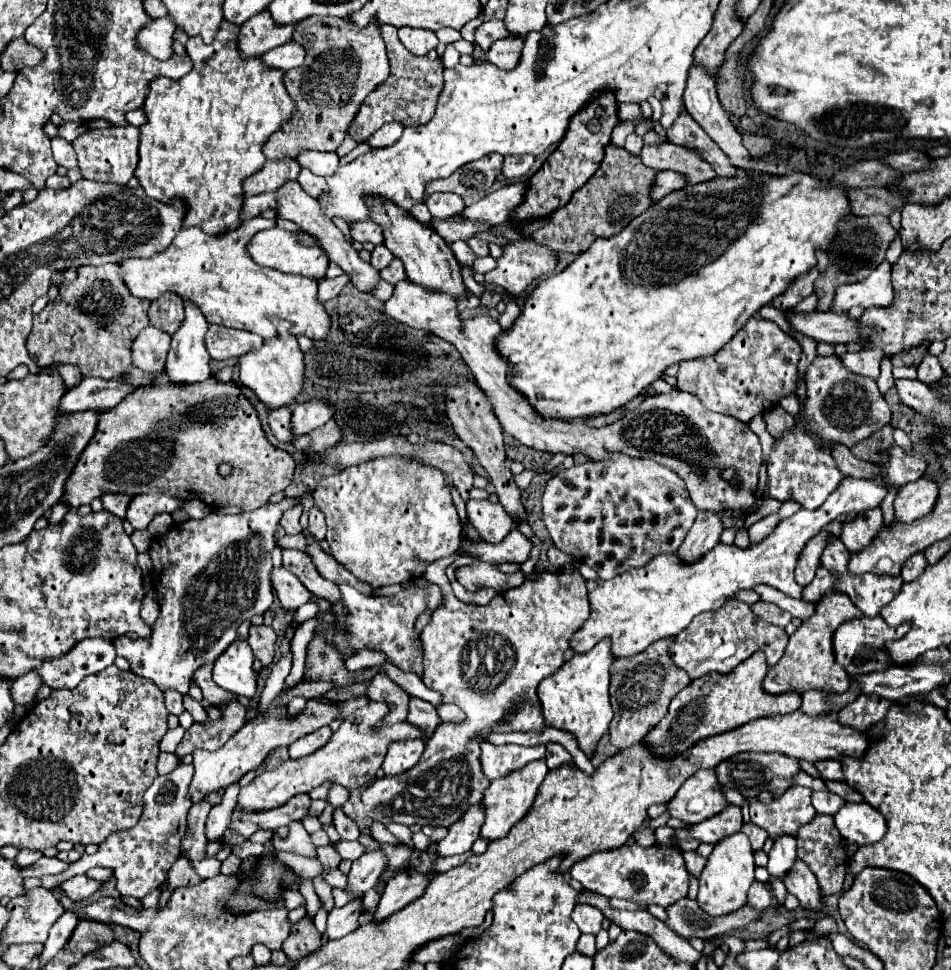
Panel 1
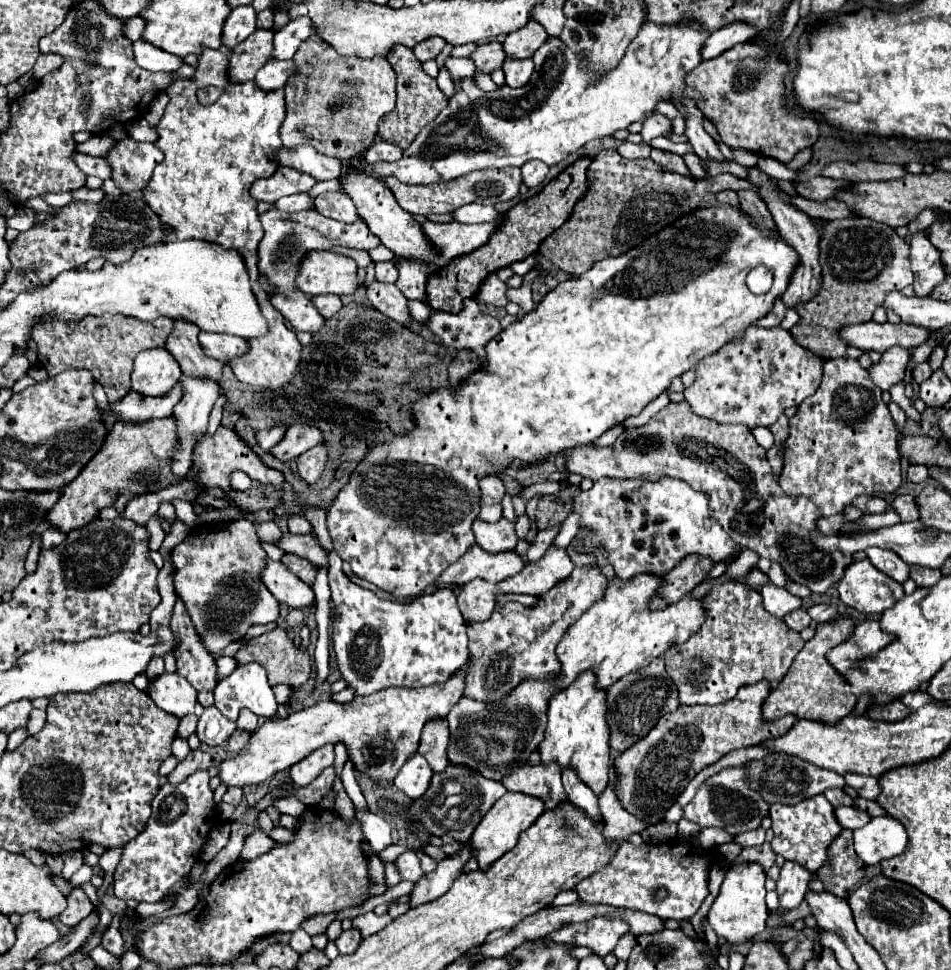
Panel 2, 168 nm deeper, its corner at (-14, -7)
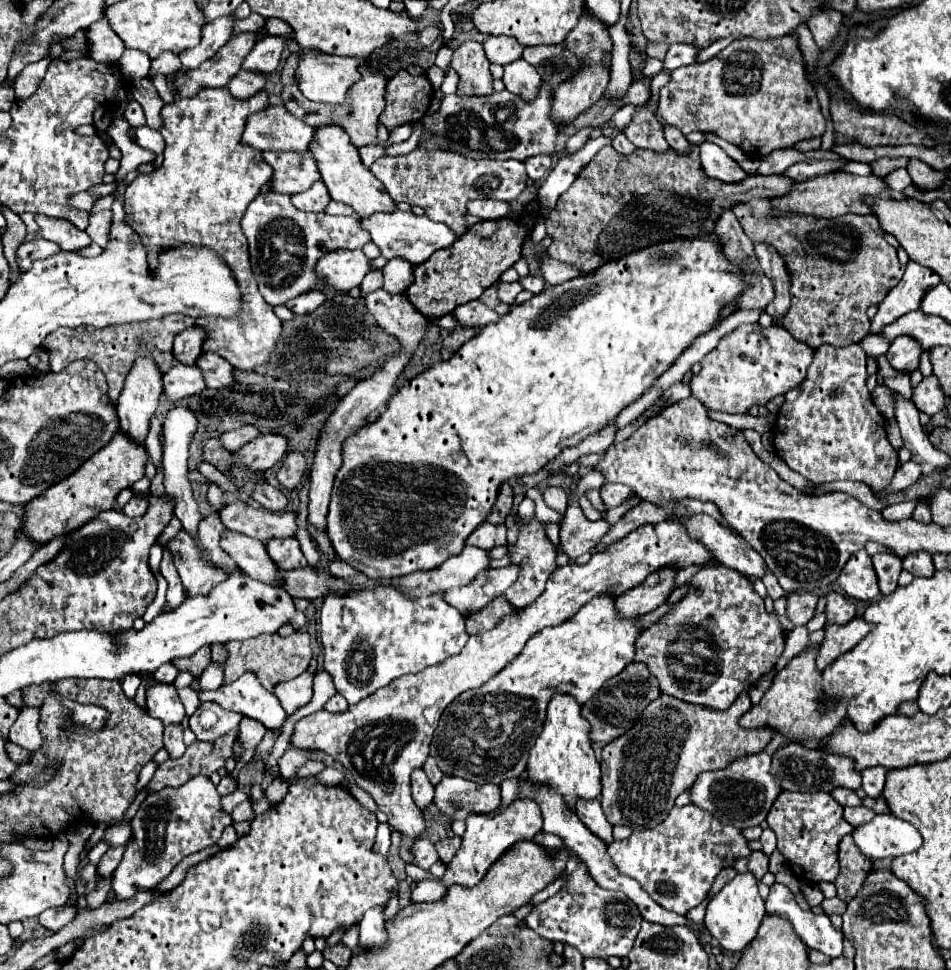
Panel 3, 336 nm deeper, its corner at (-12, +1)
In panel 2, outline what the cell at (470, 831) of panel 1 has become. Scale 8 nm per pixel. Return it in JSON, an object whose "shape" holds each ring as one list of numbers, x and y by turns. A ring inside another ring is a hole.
{"shape":[[464,844,464,848,458,854,450,856,446,860,440,860,438,868,434,872,424,874,416,882,416,886,414,886,412,894,410,894,410,906,414,908,414,906,432,902,432,900,440,898,442,894,446,894,448,888,452,886,452,882,462,874,462,866,466,864,466,860,470,856,472,856,470,854,470,846]]}

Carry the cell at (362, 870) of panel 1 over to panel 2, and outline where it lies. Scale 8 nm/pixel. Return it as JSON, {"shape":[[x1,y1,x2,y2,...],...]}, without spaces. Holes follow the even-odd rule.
{"shape":[[404,852,398,860,396,860,396,866,402,874,402,880,412,880,412,882,418,882,420,876,424,874,422,866,420,866,420,858,416,856,416,852]]}

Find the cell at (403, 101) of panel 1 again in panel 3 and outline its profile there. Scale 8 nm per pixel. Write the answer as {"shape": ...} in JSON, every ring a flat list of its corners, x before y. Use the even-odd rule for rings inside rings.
{"shape":[[400,70,388,80,386,108,380,114,380,122,388,130,420,122,430,108,432,94,434,88,426,76,412,76,408,70]]}

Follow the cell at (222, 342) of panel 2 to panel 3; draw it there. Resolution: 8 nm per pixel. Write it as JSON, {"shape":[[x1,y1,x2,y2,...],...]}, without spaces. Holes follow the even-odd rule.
{"shape":[[190,326,184,332,180,332,174,340,174,356,176,360,184,362,184,364,194,364,196,358,202,352,204,340,208,338,208,332,202,326]]}

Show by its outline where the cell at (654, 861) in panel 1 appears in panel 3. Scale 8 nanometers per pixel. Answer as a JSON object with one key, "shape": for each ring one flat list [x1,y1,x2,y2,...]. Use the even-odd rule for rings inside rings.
{"shape":[[694,804,672,810,656,828,632,832,630,838,608,844,608,856,618,874,638,880,652,900,676,914,686,914,698,906,706,898,718,872,732,866,736,856,748,856,748,852,746,838,738,828,720,824,710,812,704,812]]}

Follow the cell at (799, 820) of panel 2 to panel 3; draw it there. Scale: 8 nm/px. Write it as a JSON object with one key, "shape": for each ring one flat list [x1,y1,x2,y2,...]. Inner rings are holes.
{"shape":[[780,792,766,820,778,838,778,850,798,880,834,882,838,876,838,844,854,828,842,818,842,806,828,792]]}

